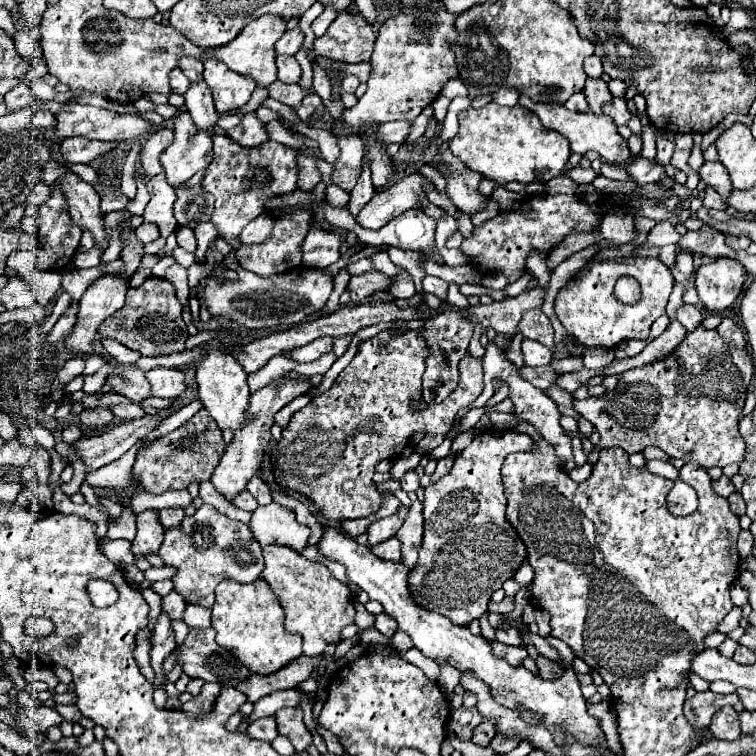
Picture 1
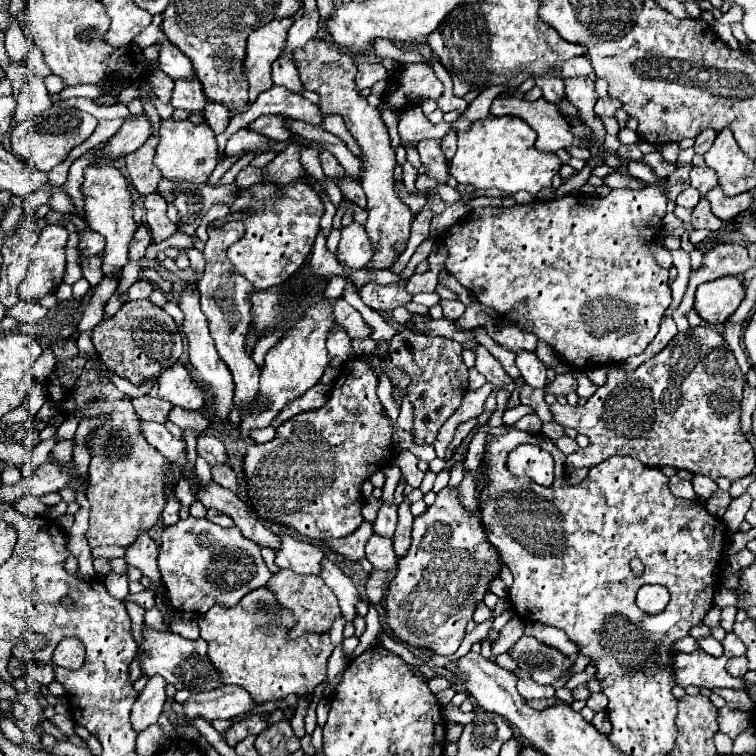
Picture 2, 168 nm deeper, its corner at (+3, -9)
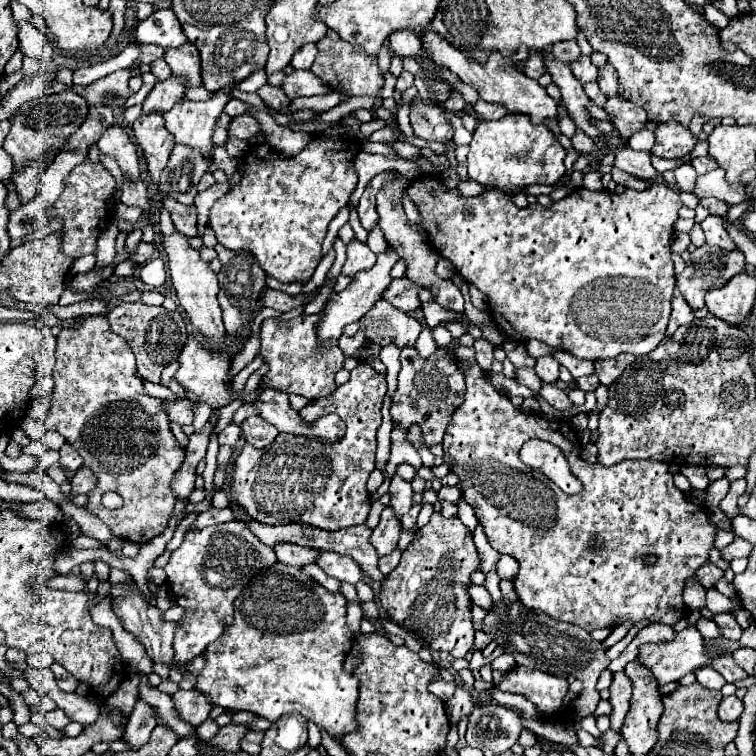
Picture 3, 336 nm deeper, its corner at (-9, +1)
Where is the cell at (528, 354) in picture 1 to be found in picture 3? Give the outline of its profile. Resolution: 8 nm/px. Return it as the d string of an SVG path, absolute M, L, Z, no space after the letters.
M542 356L536 360L536 366L534 366L538 378L546 384L554 384L558 380L558 362L552 358L552 356Z

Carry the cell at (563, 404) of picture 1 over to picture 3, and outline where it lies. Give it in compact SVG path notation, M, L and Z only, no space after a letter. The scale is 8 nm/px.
M516 368L516 372L514 372L514 380L516 380L518 384L524 384L524 386L532 388L534 392L538 392L540 386L542 386L540 378L536 376L536 372L534 372L532 368Z

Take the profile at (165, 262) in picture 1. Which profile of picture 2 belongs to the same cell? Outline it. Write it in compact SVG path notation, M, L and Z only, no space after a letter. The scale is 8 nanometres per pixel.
M138 280L132 288L130 288L130 300L140 300L140 298L148 298L152 294L154 286L150 280Z

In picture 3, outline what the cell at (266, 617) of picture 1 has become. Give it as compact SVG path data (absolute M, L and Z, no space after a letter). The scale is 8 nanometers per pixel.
M278 562L254 578L236 598L234 624L206 648L206 664L202 674L196 676L194 690L204 694L214 706L222 706L224 710L246 710L270 722L276 722L282 712L300 712L320 730L340 740L344 734L358 730L354 718L358 678L344 670L344 654L348 654L352 646L354 634L346 626L346 598L328 592L298 566Z

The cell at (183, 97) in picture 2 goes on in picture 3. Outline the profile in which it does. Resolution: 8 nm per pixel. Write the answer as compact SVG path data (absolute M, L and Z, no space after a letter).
M186 42L184 46L180 46L176 50L166 48L164 60L172 68L174 76L186 76L188 78L188 88L202 86L200 54L198 54L198 48L192 42Z

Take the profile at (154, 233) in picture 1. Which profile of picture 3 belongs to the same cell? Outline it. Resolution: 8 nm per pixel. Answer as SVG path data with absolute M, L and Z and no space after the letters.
M140 242L138 248L136 248L136 254L132 256L132 262L140 266L140 264L148 262L152 256L154 256L154 246L152 244L146 244L146 242Z

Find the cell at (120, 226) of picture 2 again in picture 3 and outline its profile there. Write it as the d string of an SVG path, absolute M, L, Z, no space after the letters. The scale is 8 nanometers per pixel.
M112 124L108 130L104 130L104 134L100 136L98 148L100 148L102 154L112 156L120 164L122 172L126 176L130 176L132 180L136 180L140 176L136 146L132 144L128 132L122 126Z

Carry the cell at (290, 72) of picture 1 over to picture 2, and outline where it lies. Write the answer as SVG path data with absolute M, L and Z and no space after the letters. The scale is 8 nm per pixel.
M280 56L272 64L272 80L274 80L274 84L284 86L284 88L288 88L290 92L296 92L296 94L300 94L304 90L304 86L300 84L298 70L294 66L292 56Z

